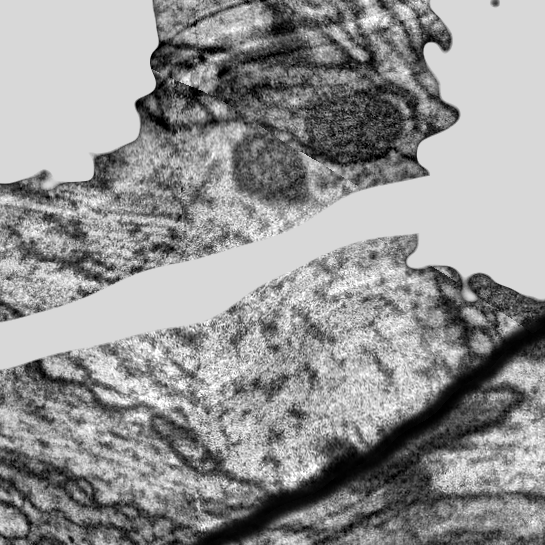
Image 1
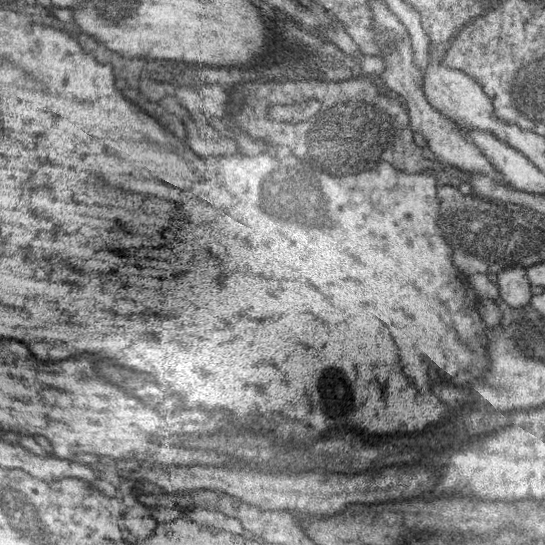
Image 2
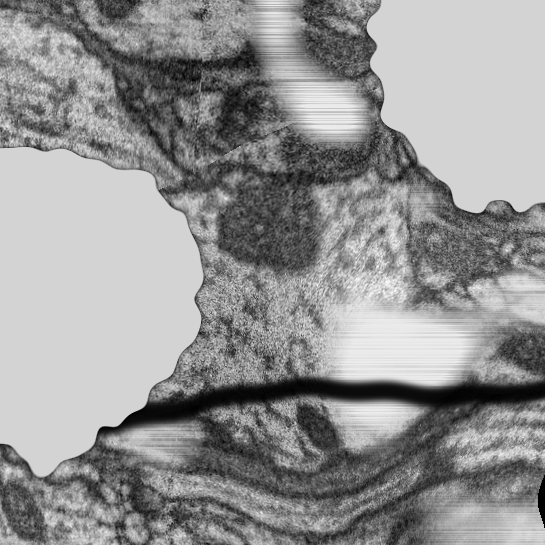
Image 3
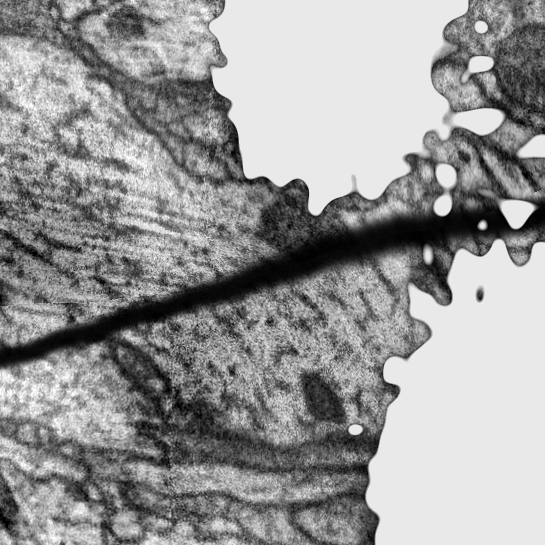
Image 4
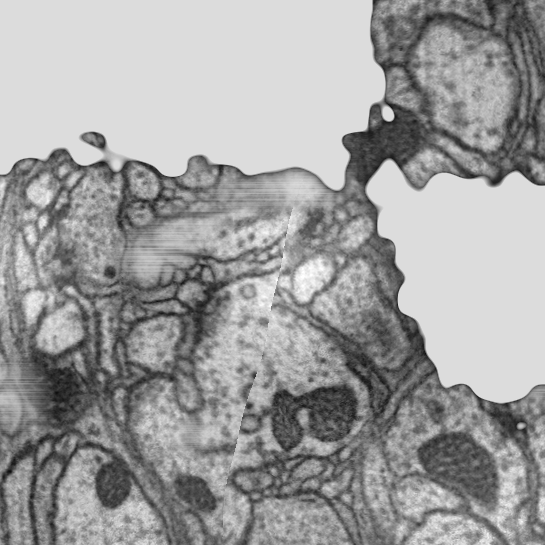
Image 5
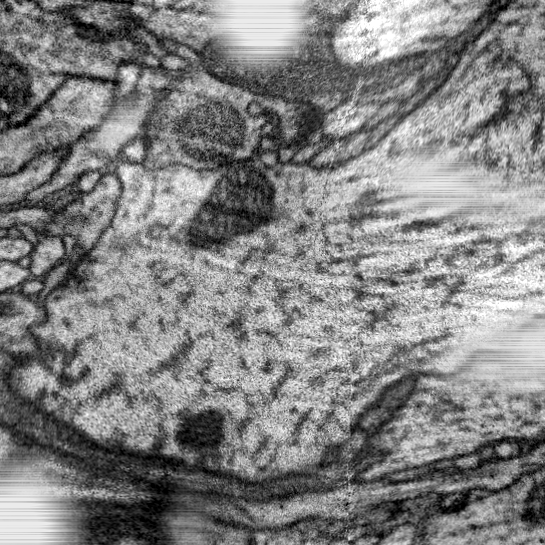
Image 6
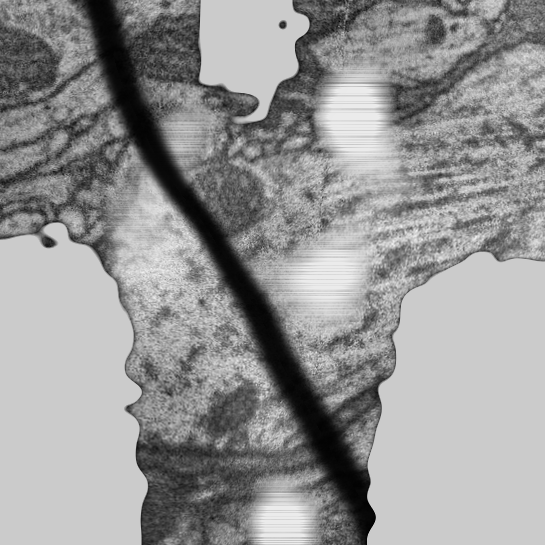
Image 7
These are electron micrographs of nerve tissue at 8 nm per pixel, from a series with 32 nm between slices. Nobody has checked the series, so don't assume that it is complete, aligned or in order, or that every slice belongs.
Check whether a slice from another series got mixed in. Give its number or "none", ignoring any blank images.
5

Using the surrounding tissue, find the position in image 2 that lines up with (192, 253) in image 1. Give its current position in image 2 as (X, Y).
(185, 253)

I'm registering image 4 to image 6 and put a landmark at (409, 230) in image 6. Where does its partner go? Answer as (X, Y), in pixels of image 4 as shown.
(138, 238)

